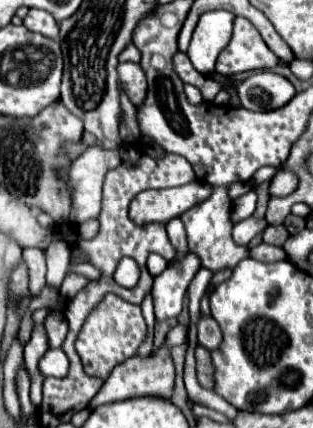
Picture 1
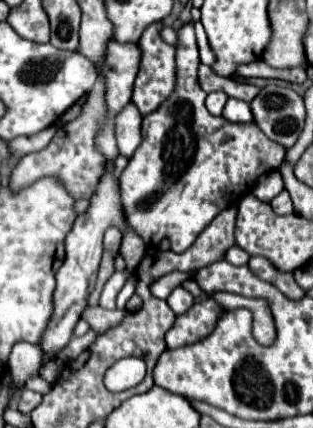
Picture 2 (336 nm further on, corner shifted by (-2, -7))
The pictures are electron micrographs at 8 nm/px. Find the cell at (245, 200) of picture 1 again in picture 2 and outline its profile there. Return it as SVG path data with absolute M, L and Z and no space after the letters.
M272 171L272 173L262 175L262 179L258 179L258 183L256 183L256 187L252 189L252 193L254 193L260 201L270 203L282 189L284 189L284 181L282 181L280 171Z

